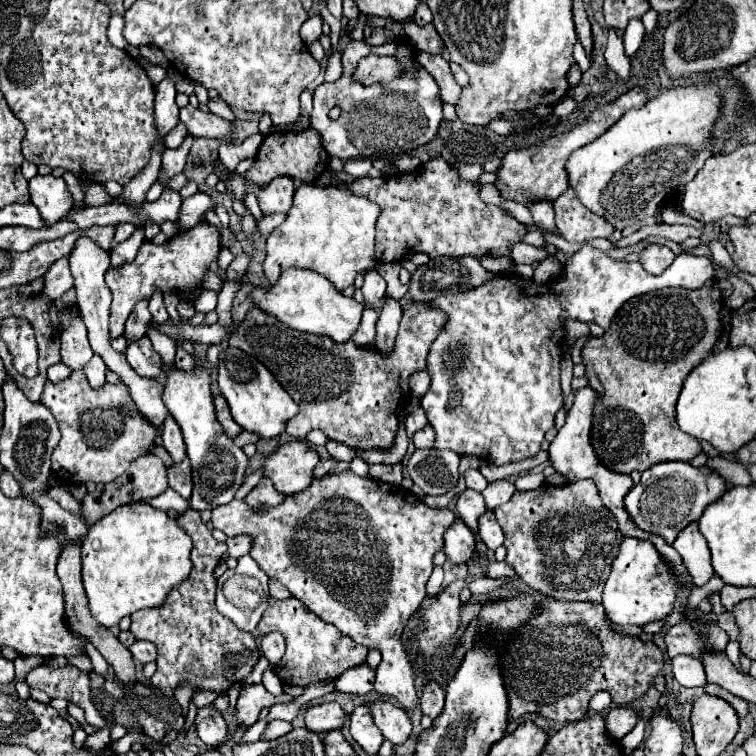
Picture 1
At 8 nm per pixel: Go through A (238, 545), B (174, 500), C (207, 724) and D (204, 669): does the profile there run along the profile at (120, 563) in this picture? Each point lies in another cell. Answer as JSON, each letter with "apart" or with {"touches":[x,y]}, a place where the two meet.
{"A":"apart","B":{"touches":[153,506]},"C":"apart","D":{"touches":[187,576]}}

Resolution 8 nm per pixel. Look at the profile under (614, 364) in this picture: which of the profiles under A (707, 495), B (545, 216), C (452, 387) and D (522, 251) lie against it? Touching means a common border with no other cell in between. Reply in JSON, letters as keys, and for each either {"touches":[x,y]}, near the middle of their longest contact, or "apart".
{"A":{"touches":[666,461]},"B":"apart","C":{"touches":[654,291]},"D":"apart"}

